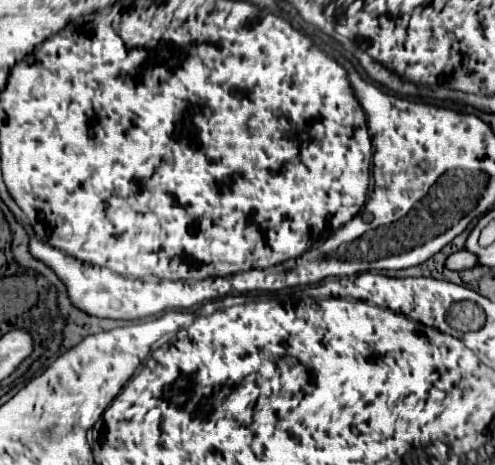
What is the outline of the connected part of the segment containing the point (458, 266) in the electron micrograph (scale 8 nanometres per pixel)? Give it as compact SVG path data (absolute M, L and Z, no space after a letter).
M457 251L457 253L449 255L445 261L445 267L451 271L463 271L463 269L471 269L475 265L477 265L477 259L473 257L473 253L467 253L467 251Z

